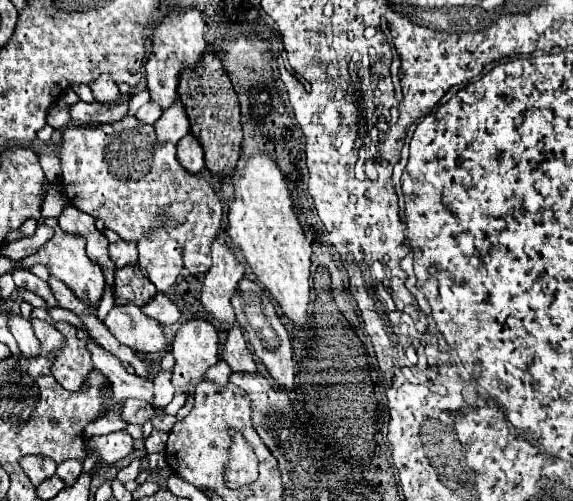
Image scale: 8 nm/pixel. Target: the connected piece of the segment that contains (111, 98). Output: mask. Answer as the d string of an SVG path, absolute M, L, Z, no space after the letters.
M101 74L95 82L89 84L93 90L93 96L99 104L115 104L119 100L119 88L117 84L111 80L109 74Z

